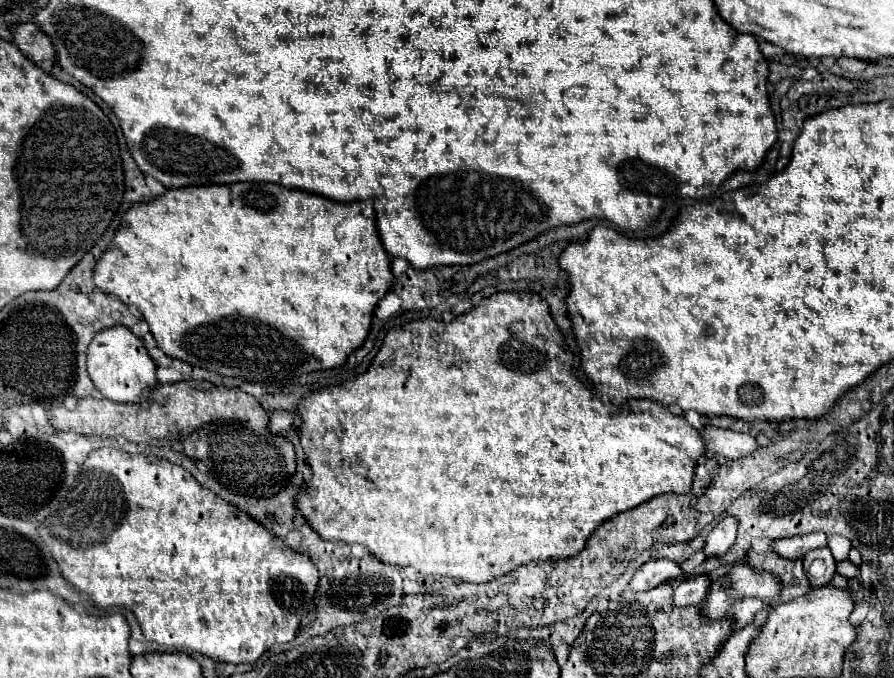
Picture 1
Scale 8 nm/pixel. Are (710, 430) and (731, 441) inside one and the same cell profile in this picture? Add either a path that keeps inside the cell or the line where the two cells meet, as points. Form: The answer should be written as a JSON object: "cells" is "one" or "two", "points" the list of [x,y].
{"cells":"one","points":[[720,439]]}

